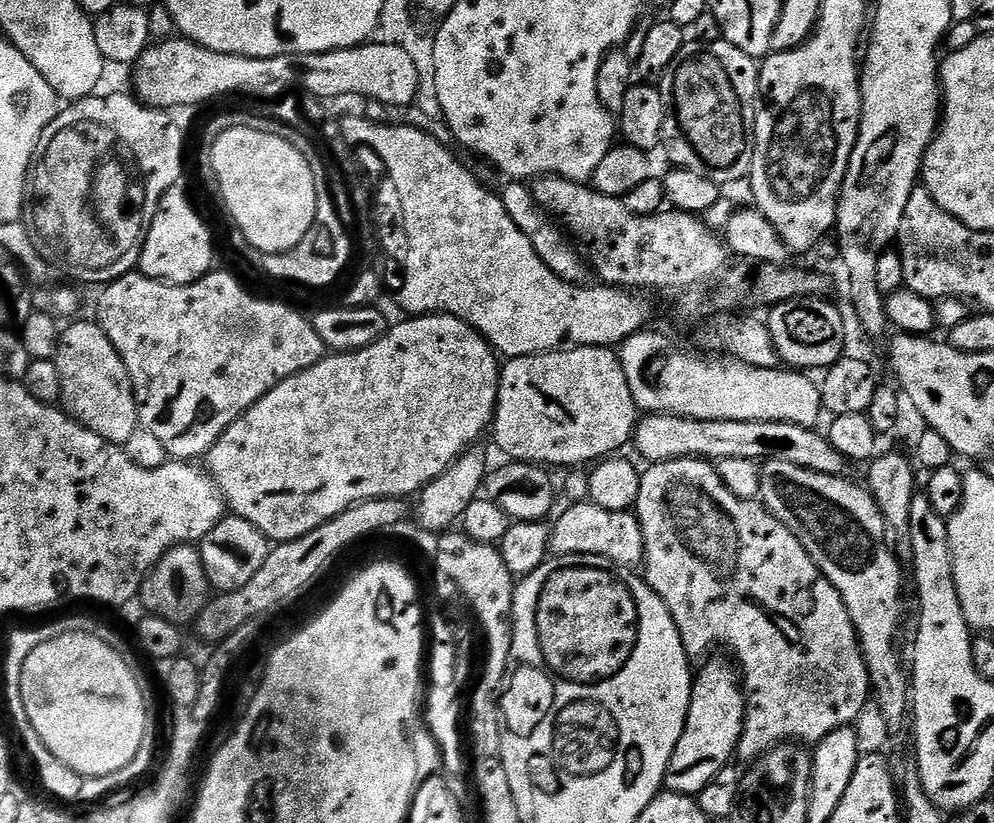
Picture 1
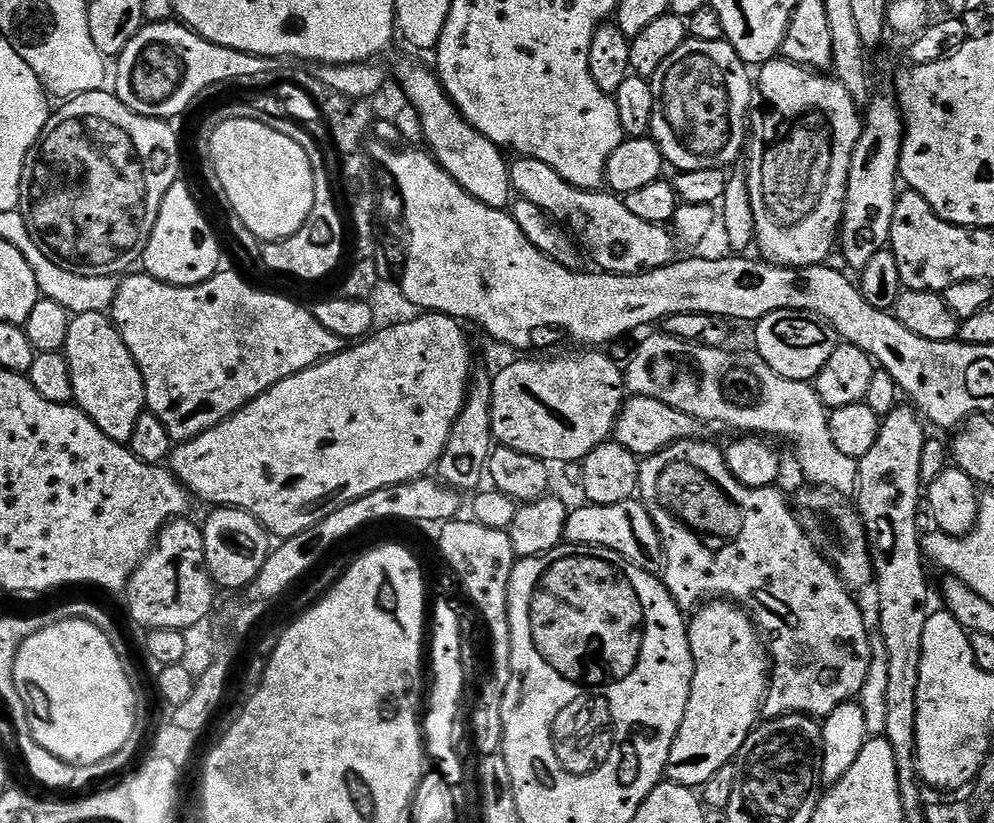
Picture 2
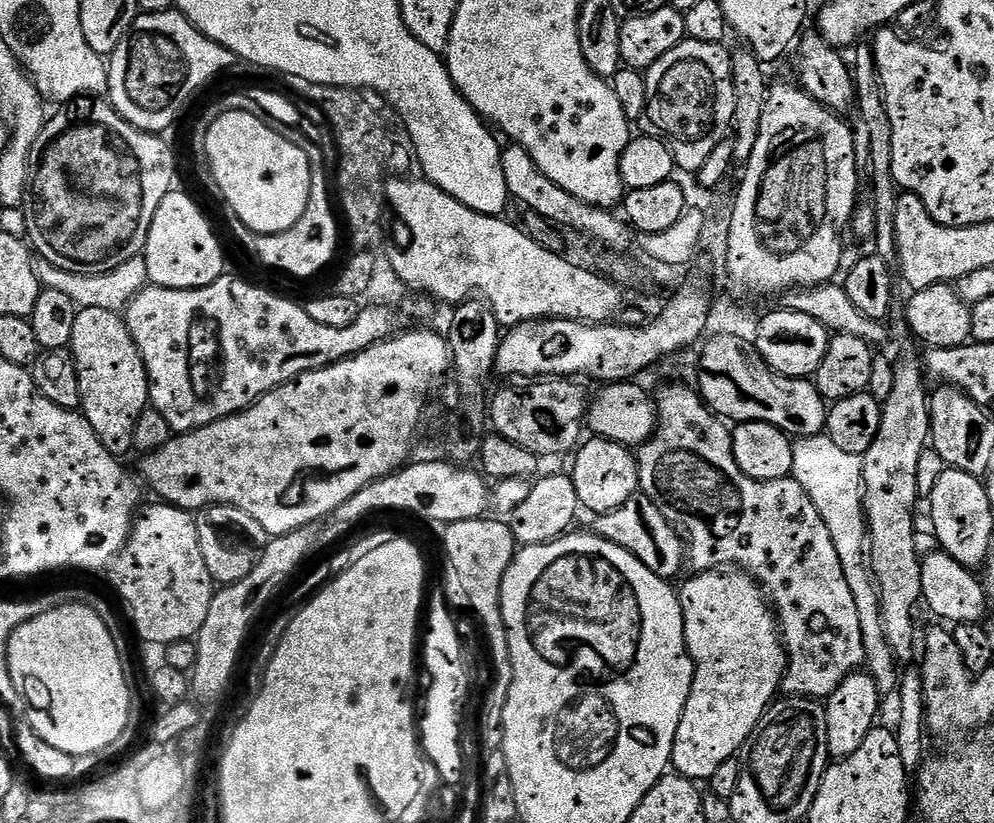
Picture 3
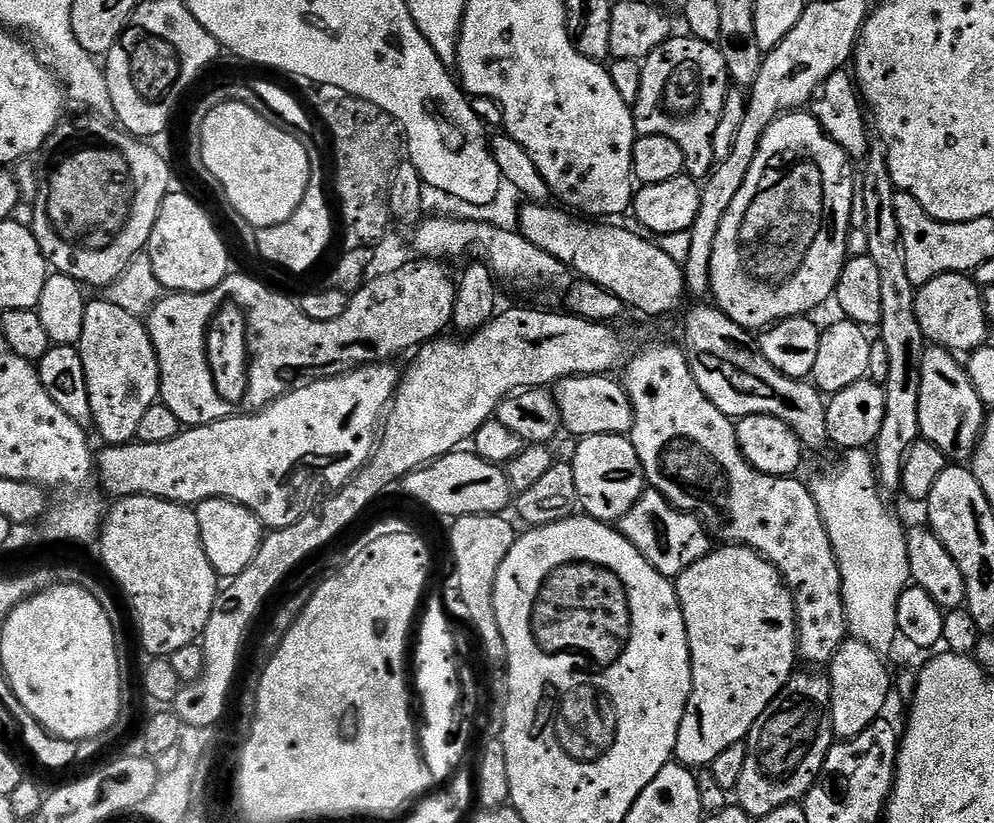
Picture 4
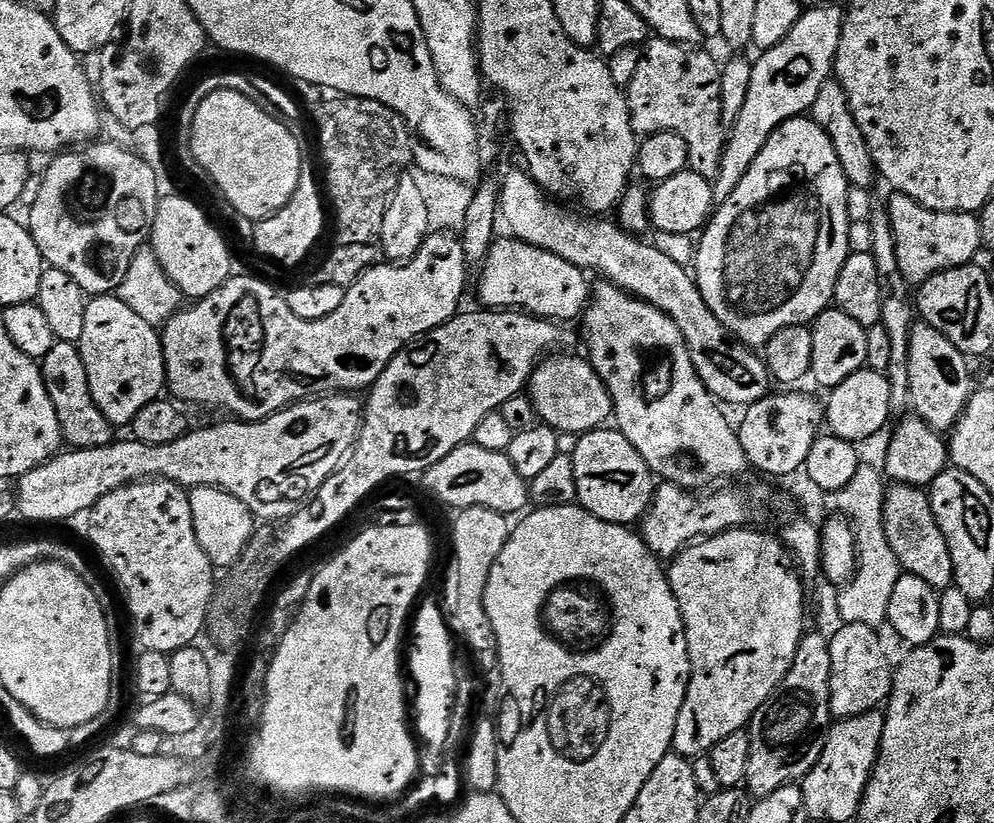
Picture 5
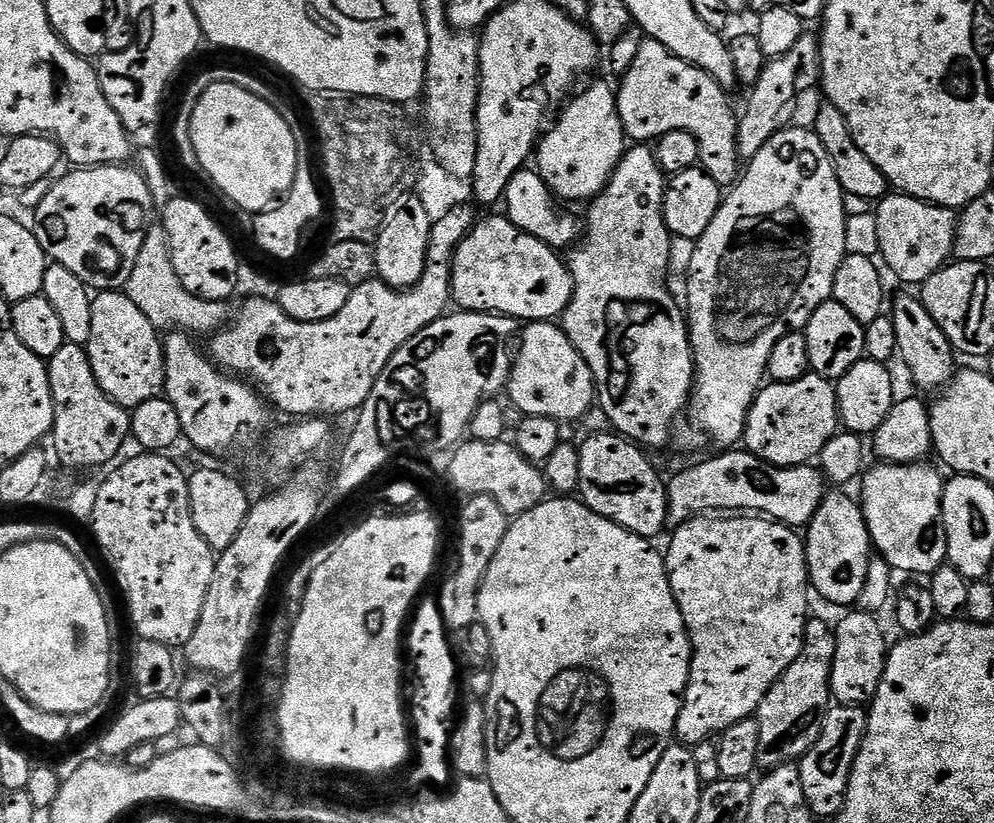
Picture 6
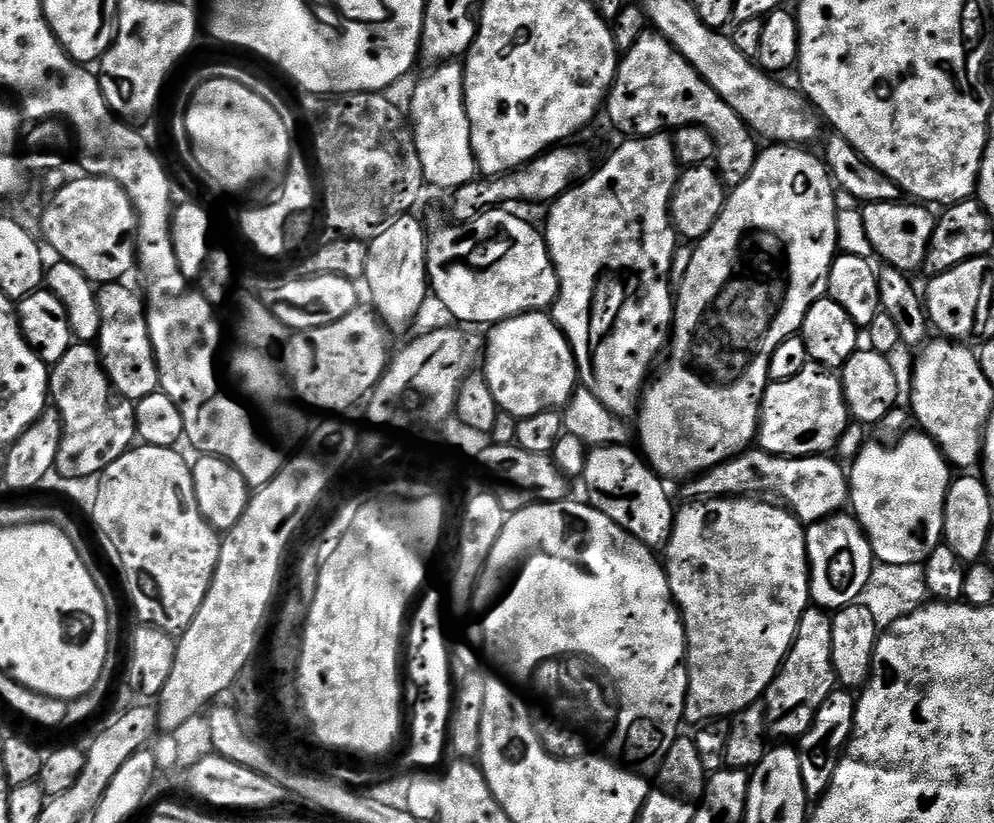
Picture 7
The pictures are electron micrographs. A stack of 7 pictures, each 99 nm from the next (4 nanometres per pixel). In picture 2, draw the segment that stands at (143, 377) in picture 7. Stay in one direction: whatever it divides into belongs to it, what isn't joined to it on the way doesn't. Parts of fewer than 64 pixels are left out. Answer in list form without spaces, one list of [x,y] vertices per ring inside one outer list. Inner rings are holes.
[[[105,313],[82,314],[72,316],[70,330],[66,334],[63,354],[68,359],[70,366],[70,382],[72,383],[72,398],[75,407],[89,416],[90,419],[114,442],[127,445],[134,434],[134,425],[138,423],[138,418],[146,411],[146,401],[144,398],[144,379],[140,373],[140,368],[134,362],[126,342],[122,342],[120,331]]]

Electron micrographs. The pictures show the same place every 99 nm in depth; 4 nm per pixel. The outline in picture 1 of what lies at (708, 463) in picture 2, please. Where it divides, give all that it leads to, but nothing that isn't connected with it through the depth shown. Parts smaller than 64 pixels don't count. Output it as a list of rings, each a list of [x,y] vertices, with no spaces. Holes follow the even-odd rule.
[[[683,456],[680,460],[667,460],[661,464],[649,463],[643,469],[640,478],[640,489],[636,499],[634,515],[636,521],[642,526],[644,538],[644,562],[643,567],[648,568],[646,579],[648,584],[662,598],[662,602],[670,610],[670,618],[674,618],[674,626],[682,638],[684,652],[689,658],[696,656],[707,657],[711,648],[721,644],[733,652],[735,663],[742,673],[742,687],[744,690],[744,729],[740,735],[738,749],[739,759],[755,762],[769,752],[770,749],[780,744],[799,742],[805,746],[815,746],[820,743],[826,734],[830,734],[836,728],[847,728],[862,714],[862,706],[870,702],[870,681],[868,667],[864,664],[864,655],[860,649],[860,639],[856,637],[856,628],[852,624],[850,614],[838,594],[838,590],[832,585],[820,568],[810,558],[810,554],[798,542],[798,538],[784,523],[764,507],[759,499],[743,500],[738,494],[730,494],[730,486],[722,482],[715,463],[699,459],[695,456]]]

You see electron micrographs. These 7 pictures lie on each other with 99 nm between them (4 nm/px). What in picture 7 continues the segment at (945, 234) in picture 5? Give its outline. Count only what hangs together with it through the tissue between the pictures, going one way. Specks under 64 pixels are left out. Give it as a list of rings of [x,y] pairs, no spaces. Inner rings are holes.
[[[873,200],[865,203],[862,208],[862,216],[866,226],[866,233],[870,238],[872,251],[878,257],[881,256],[886,263],[902,274],[911,274],[920,263],[928,256],[928,247],[937,235],[937,217],[932,217],[933,209],[920,202],[897,202],[895,200]]]

